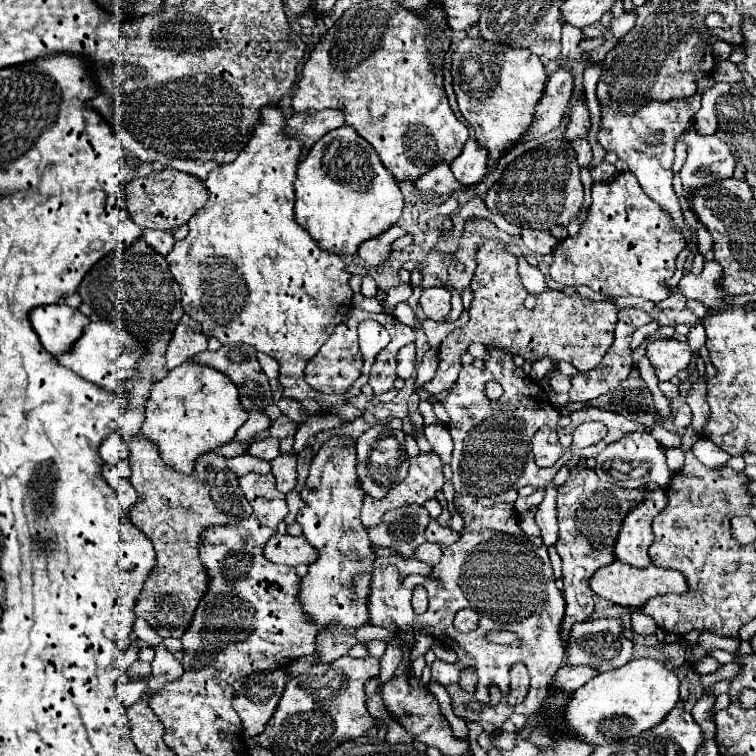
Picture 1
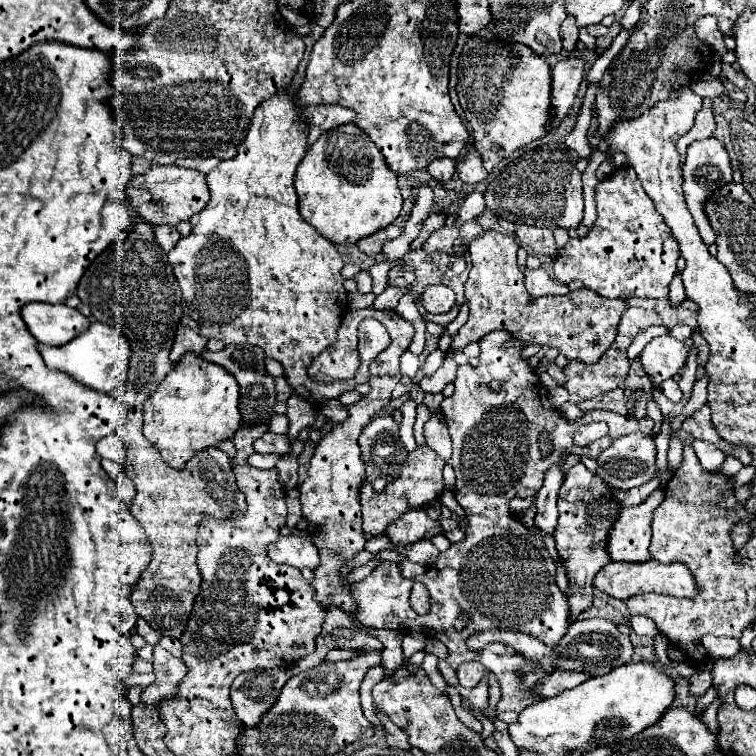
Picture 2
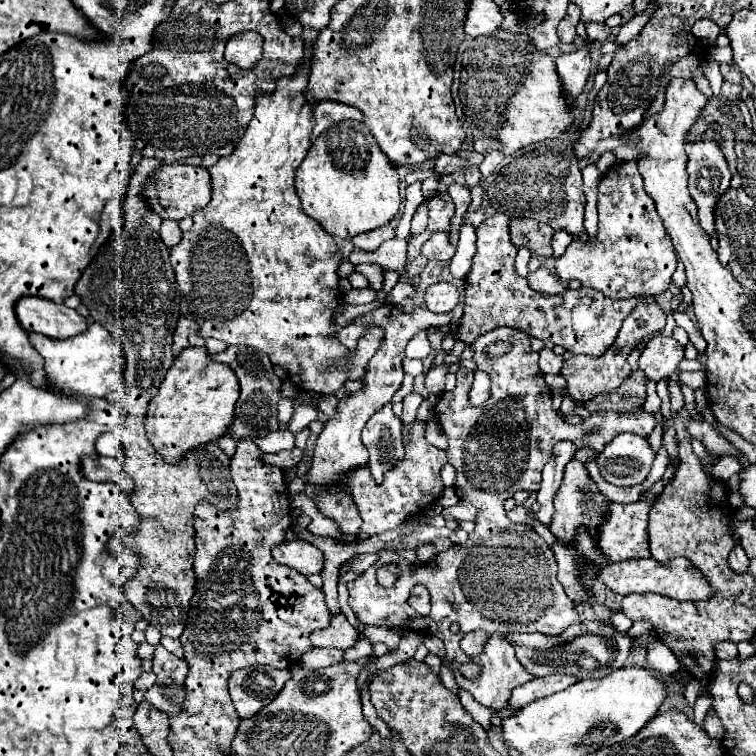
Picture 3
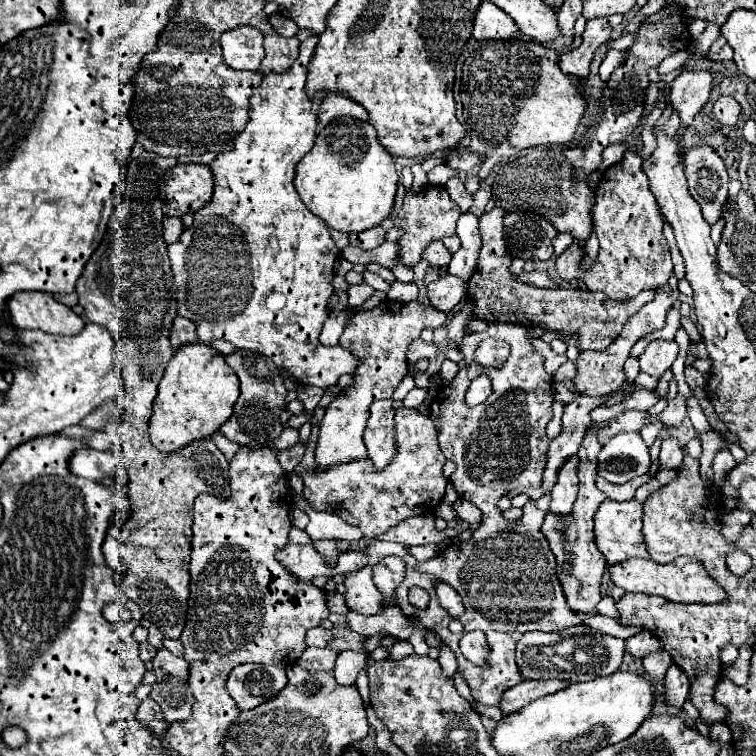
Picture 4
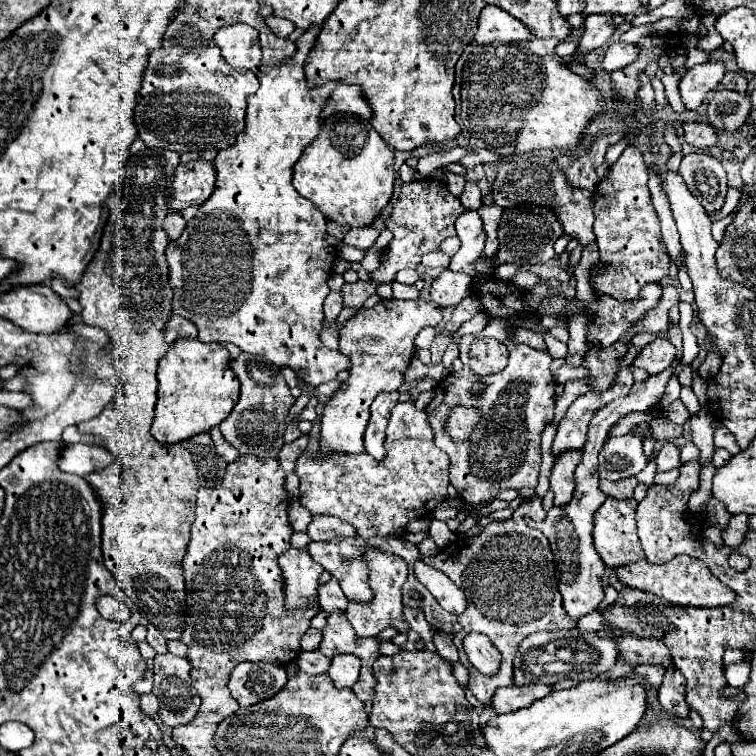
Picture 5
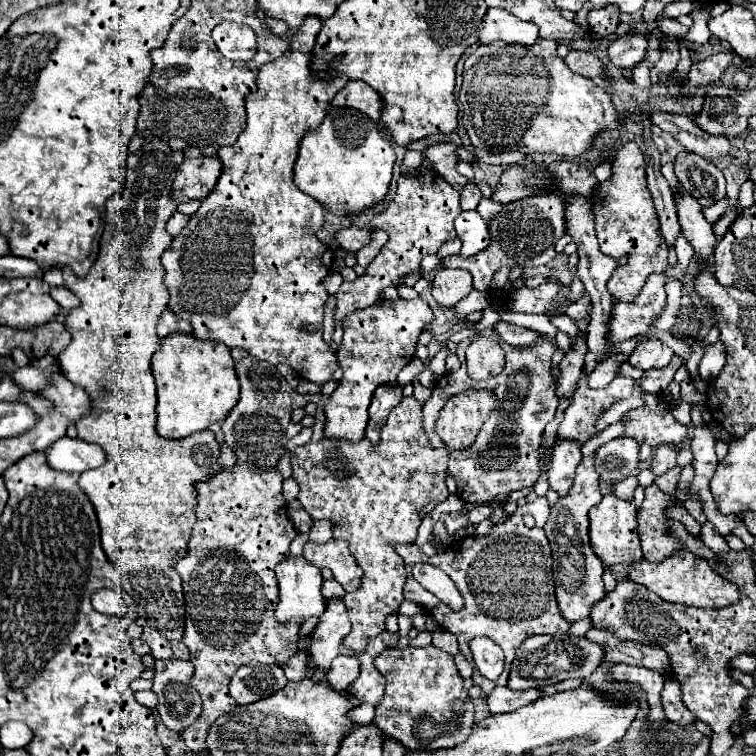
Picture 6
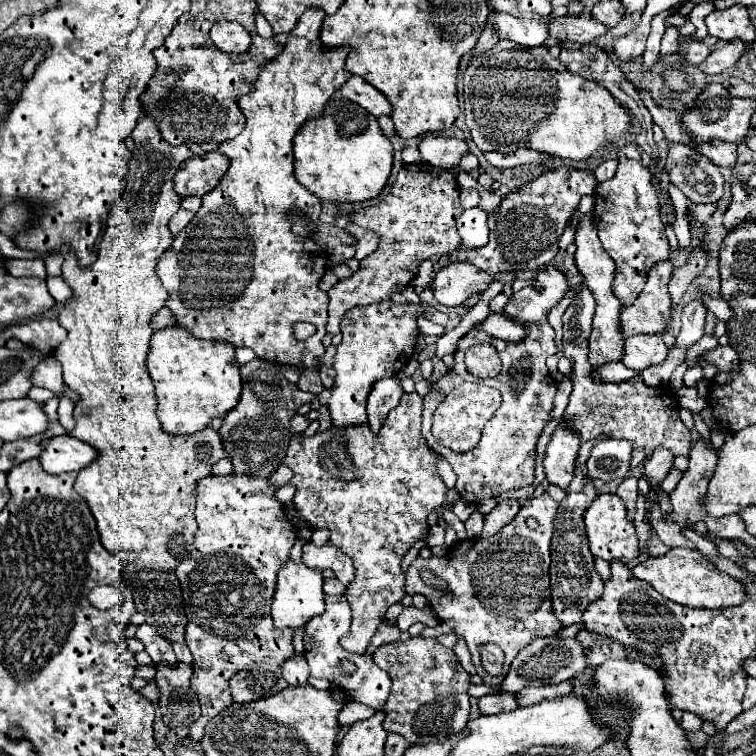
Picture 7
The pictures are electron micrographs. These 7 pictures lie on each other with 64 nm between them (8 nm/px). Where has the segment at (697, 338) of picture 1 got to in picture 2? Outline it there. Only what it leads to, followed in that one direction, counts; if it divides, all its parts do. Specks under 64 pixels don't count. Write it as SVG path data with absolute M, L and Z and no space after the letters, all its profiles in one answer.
M692 344L692 348L690 348L690 356L688 356L688 360L686 360L686 372L682 374L682 378L680 378L680 390L688 396L690 392L692 392L692 386L694 386L694 382L696 382L696 368L698 368L698 364L696 364L696 354L698 354L698 350L696 350L696 346Z

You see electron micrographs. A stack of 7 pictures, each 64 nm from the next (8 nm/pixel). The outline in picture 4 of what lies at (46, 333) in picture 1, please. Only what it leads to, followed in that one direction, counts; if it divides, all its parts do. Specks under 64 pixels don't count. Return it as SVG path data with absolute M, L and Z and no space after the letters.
M18 292L8 300L6 310L12 324L20 330L30 328L58 336L72 336L86 326L72 308L56 302L48 292Z

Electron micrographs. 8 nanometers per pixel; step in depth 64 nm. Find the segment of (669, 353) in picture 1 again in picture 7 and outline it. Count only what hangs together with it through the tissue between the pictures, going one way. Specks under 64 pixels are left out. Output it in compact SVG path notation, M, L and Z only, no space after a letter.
M640 334L640 336L630 336L626 340L626 354L624 354L622 362L632 370L642 372L648 366L662 364L666 360L666 356L668 356L668 348L666 348L662 336Z

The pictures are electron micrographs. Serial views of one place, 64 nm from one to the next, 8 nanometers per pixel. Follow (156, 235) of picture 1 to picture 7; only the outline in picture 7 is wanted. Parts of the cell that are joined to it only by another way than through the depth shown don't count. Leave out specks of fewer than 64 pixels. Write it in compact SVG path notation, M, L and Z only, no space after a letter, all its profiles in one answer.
M178 210L174 216L172 216L172 220L170 220L170 224L168 224L168 228L170 228L170 232L172 234L178 234L190 220L192 220L192 216L194 216L194 212L188 212L188 210Z

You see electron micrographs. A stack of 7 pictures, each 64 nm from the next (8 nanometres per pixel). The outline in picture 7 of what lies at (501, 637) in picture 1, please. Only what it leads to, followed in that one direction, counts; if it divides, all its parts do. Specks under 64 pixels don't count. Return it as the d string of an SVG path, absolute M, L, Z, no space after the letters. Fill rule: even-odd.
M534 638L528 646L522 648L522 652L514 658L512 670L508 672L506 680L496 690L508 690L508 692L520 692L526 686L540 686L540 684L560 684L568 678L578 676L588 668L586 662L586 648L576 638ZM492 642L482 644L480 646L480 664L488 674L498 676L502 672L502 664L504 664L504 652Z

